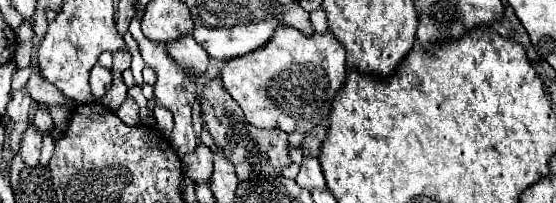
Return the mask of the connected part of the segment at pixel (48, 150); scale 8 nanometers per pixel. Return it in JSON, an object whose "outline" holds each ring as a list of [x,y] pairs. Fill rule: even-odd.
{"outline":[[[46,134],[43,138],[43,145],[41,149],[41,155],[39,162],[42,167],[48,166],[49,160],[54,152],[54,139],[50,134]]]}

